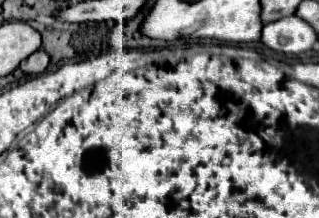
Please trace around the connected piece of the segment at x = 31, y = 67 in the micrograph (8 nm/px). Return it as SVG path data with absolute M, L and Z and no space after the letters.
M40 49L34 55L26 57L26 61L20 65L20 71L26 73L26 75L40 75L40 73L46 71L48 63L50 63L50 57Z

